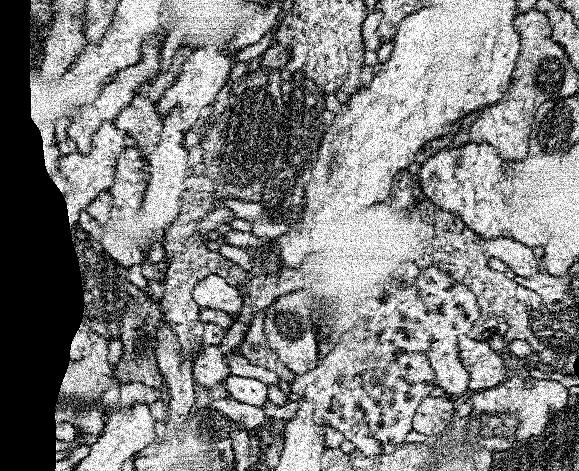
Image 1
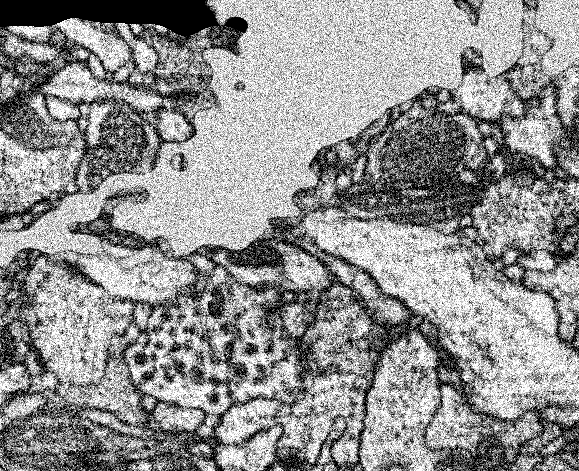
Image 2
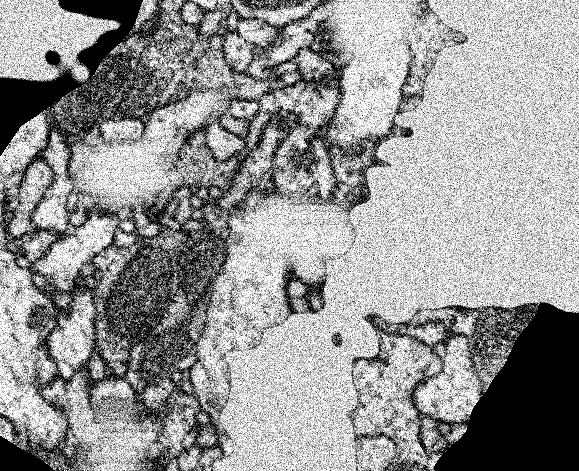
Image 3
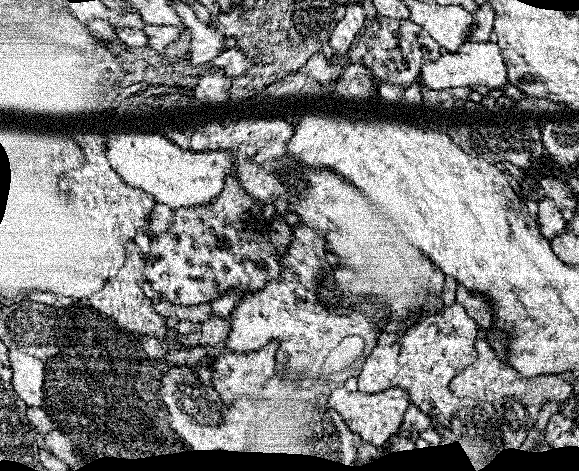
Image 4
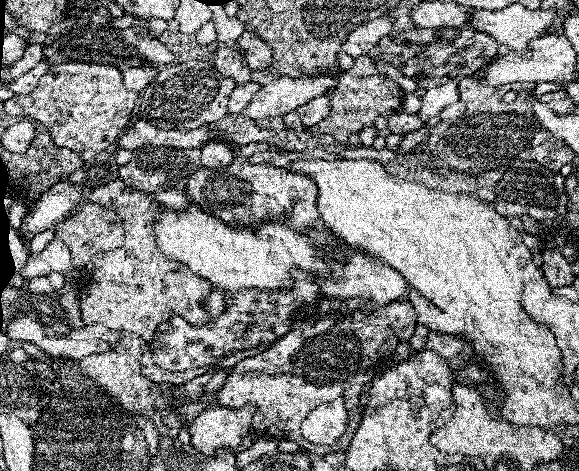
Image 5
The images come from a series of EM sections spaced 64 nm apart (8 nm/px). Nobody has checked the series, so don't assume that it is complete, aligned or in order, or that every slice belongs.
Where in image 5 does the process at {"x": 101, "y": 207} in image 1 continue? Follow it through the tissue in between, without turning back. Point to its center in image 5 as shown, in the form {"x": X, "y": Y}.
{"x": 430, "y": 14}

